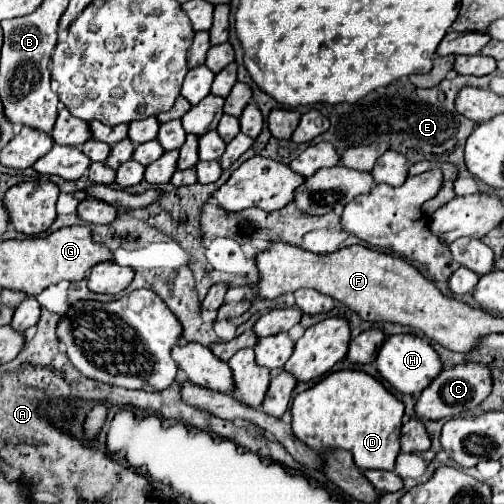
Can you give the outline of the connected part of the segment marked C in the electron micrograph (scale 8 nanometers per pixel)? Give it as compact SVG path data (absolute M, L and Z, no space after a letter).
M458 364L454 368L442 370L436 378L434 384L430 384L430 388L426 388L426 392L422 392L416 398L416 416L424 418L424 420L442 420L442 418L452 418L458 416L462 412L472 410L474 406L478 406L492 390L492 376L490 370L482 364Z

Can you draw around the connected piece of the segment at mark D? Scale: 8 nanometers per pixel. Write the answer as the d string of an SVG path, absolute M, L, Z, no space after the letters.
M338 370L294 398L292 432L318 454L334 448L352 452L360 470L394 470L394 460L400 452L402 416L404 404L376 378L366 372Z

